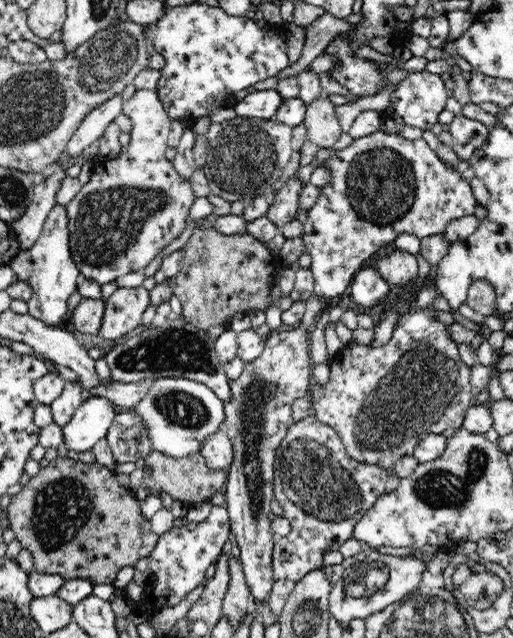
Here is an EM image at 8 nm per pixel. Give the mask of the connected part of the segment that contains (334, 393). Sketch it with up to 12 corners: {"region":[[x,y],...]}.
{"region":[[400,289],[388,343],[352,340],[312,414],[389,471],[459,429],[470,367],[432,305]]}

